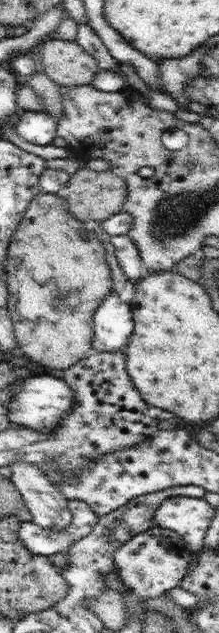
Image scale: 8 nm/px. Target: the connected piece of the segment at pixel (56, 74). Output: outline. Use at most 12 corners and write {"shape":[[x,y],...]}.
{"shape":[[45,38],[44,73],[59,86],[90,84],[100,70],[76,41]]}

